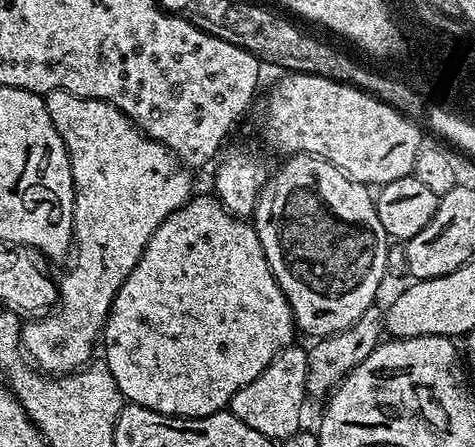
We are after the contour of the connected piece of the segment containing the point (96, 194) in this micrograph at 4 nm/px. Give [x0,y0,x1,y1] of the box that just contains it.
[23,90,195,376]

